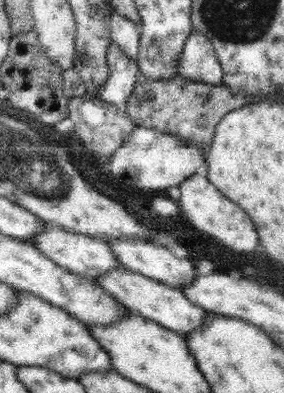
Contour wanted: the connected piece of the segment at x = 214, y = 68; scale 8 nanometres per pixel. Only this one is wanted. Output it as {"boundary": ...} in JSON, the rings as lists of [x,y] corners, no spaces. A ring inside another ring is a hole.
{"boundary":[[[194,29],[188,34],[178,54],[177,74],[186,80],[207,84],[221,83],[221,69],[212,44]]]}

